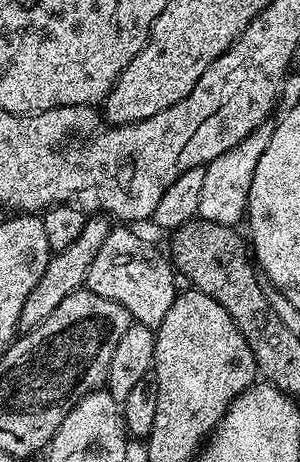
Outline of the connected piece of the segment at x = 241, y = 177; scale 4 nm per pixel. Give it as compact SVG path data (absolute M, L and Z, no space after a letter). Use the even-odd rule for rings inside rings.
M263 124L253 130L236 148L228 148L224 156L207 162L204 172L204 189L200 191L200 206L197 217L204 222L224 224L237 227L238 221L246 218L248 192L252 188L252 176L256 172L256 164L260 164L260 156L264 156L264 148L268 148L271 127Z

